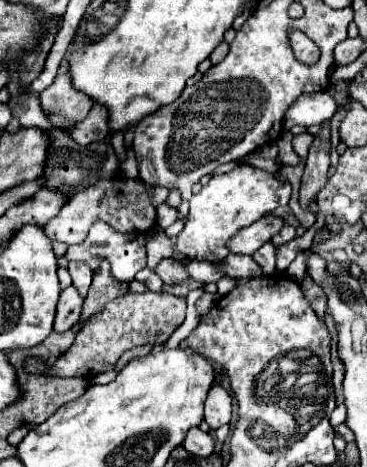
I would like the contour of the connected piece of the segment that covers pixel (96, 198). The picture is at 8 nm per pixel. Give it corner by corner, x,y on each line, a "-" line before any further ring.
123,173
111,179
99,179
95,185
73,195
67,201
67,205
59,211
59,215
45,225
45,233
53,241
75,245
85,241
89,227
95,221
105,221
115,231
121,231
121,233
149,233
157,221
157,211
149,197
149,185
141,179
129,179

